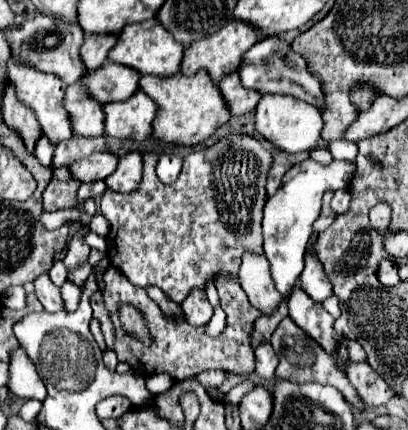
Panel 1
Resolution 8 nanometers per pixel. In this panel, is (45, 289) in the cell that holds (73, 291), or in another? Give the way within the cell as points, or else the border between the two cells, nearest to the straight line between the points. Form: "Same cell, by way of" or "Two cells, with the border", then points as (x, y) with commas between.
Two cells, with the border (60, 287), (61, 294), (63, 295), (63, 300), (65, 301), (65, 311)

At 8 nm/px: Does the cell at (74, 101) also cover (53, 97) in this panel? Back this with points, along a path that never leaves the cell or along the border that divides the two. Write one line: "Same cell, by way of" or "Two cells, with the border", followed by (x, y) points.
Two cells, with the border (68, 85), (64, 99), (64, 107), (65, 110), (69, 113), (74, 135)

